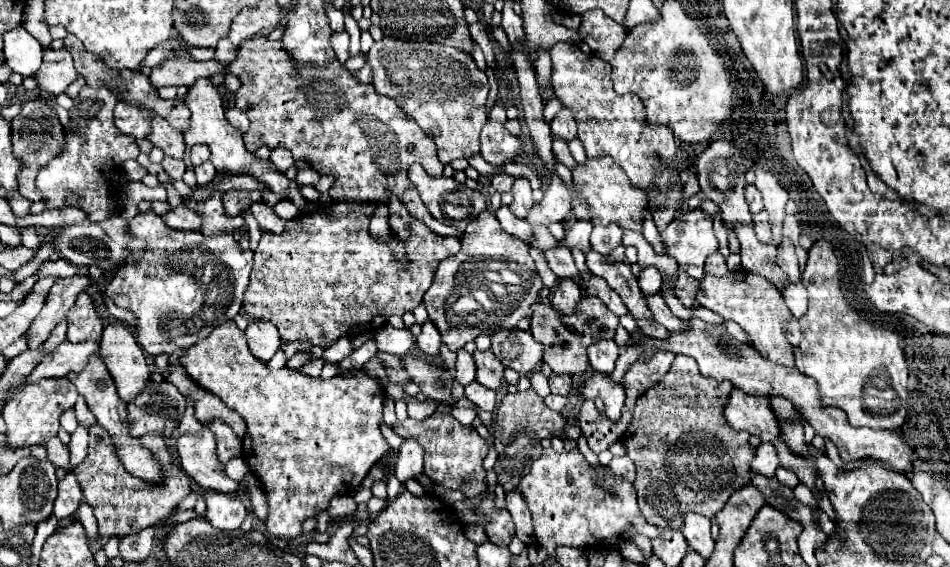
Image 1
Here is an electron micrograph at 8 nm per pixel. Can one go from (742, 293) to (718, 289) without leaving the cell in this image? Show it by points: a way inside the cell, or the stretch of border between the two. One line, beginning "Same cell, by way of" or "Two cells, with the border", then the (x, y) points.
Same cell, by way of (730, 292)

